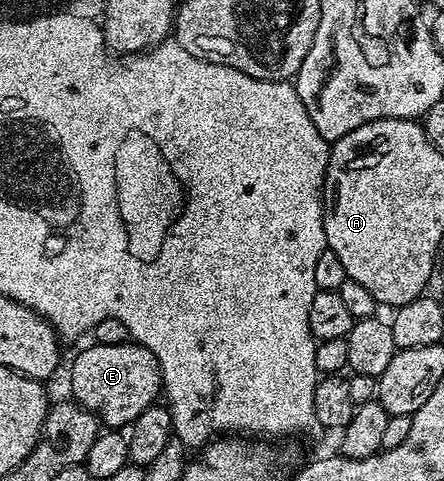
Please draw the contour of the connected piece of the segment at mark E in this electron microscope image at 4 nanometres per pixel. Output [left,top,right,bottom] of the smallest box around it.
[69,343,162,431]

